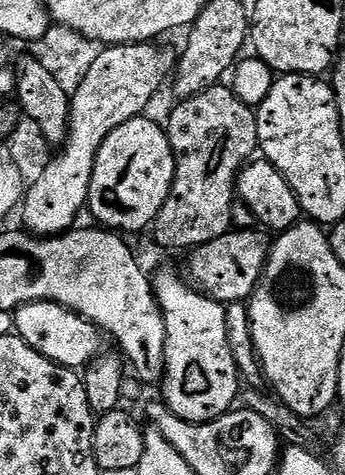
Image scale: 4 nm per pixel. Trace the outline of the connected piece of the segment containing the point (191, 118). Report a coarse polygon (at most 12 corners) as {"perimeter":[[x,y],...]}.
{"perimeter":[[229,85],[180,100],[177,168],[153,220],[161,247],[233,227],[257,112]]}

